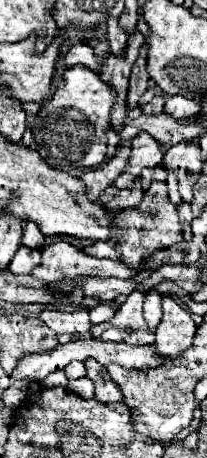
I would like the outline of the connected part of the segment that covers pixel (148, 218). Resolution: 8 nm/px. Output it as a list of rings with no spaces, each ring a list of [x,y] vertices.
[[[154,181],[150,185],[150,189],[144,193],[144,199],[138,207],[126,209],[124,217],[122,217],[122,213],[116,213],[112,217],[112,225],[114,225],[114,229],[118,229],[122,233],[122,237],[112,237],[108,241],[96,241],[84,247],[83,251],[98,258],[122,261],[130,269],[138,269],[142,265],[144,257],[182,241],[182,225],[178,219],[178,211],[172,205],[172,201],[168,199],[166,183],[160,183],[160,181]]]

